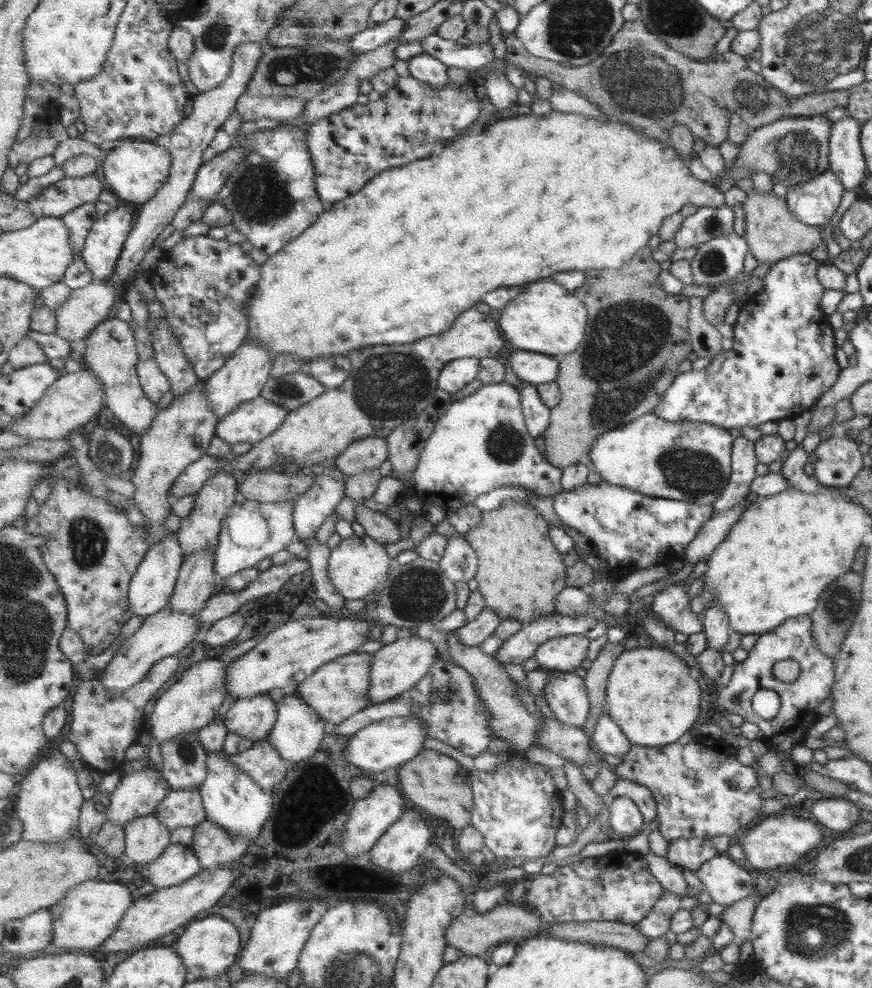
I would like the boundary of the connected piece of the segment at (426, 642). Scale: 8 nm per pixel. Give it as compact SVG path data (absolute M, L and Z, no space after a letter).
M412 635L411 638L400 640L383 645L375 653L373 662L373 678L370 685L371 699L373 705L392 701L401 694L413 690L428 674L435 664L438 663L438 648L429 638L419 635Z

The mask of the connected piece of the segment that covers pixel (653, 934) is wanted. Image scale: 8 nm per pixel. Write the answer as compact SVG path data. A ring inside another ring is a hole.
M664 890L661 902L642 923L635 924L640 932L648 936L648 940L661 938L663 934L672 931L674 917L682 911L682 897Z

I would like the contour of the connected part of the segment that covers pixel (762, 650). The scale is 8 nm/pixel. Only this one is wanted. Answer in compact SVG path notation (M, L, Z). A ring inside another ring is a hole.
M802 614L785 620L774 630L762 633L756 644L749 650L746 660L735 662L734 674L724 690L719 690L717 701L728 714L739 714L745 721L753 722L760 727L760 738L768 746L767 752L759 761L759 772L768 776L783 774L780 757L776 750L782 750L792 759L792 748L802 743L803 736L812 732L812 725L820 718L818 706L831 696L834 684L835 661L817 649L812 636L812 621L808 614ZM779 660L795 660L801 668L798 679L794 682L778 681L772 675L772 668ZM758 690L773 690L780 695L781 707L778 714L768 719L763 719L754 712L751 700ZM739 694L739 703L733 703L732 698Z

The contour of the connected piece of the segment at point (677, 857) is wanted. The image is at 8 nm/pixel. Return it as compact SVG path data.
M679 838L669 843L667 859L695 871L705 862L721 854L707 838Z

